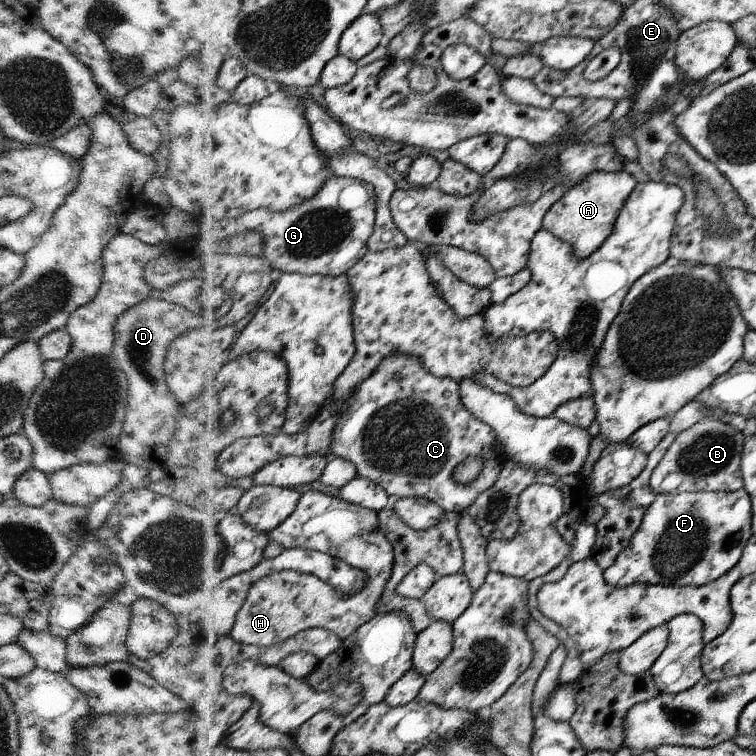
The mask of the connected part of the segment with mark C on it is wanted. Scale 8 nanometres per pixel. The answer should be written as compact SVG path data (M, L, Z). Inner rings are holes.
M398 352L386 358L376 374L356 388L354 398L346 404L342 420L336 426L336 438L332 444L334 457L348 458L356 463L360 477L370 478L386 488L391 496L403 498L424 497L444 506L446 510L462 513L486 489L495 485L502 467L507 462L506 452L499 442L495 430L477 419L464 408L460 400L459 381L440 378L426 370L418 356ZM468 456L482 458L482 472L472 484L458 484L452 478L452 470Z

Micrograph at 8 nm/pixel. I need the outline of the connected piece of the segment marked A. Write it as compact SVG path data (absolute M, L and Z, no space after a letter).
M596 170L590 172L586 178L582 178L576 186L566 190L566 194L554 202L546 212L542 212L542 226L540 230L548 230L556 235L556 238L568 242L574 250L574 256L578 260L584 260L600 248L602 242L610 236L614 230L614 222L624 206L628 196L634 192L638 183L625 170L618 172L604 172Z

